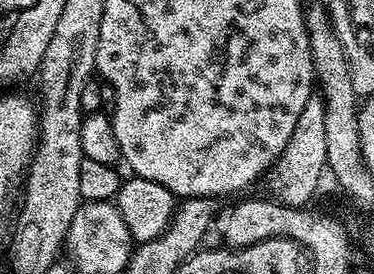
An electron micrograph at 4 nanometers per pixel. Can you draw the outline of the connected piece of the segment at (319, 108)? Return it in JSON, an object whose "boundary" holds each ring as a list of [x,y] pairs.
{"boundary":[[[311,94],[308,102],[304,102],[304,110],[300,113],[300,122],[296,122],[296,130],[292,130],[292,138],[284,148],[278,160],[264,177],[264,185],[271,192],[277,203],[288,208],[305,209],[306,204],[314,196],[318,183],[322,180],[322,172],[327,171],[326,155],[328,154],[328,137],[324,126],[326,103],[321,95]]]}

